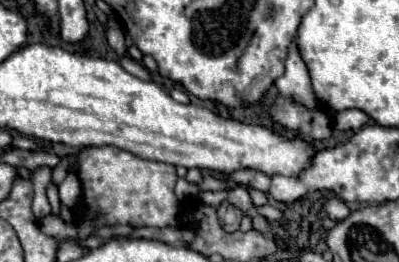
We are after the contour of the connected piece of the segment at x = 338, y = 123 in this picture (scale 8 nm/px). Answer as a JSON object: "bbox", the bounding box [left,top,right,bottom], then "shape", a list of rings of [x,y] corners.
{"bbox":[335,109,369,131],"shape":[[[347,109],[347,111],[339,111],[335,115],[335,127],[339,131],[359,131],[369,123],[369,117],[365,113],[361,113],[359,109]]]}

